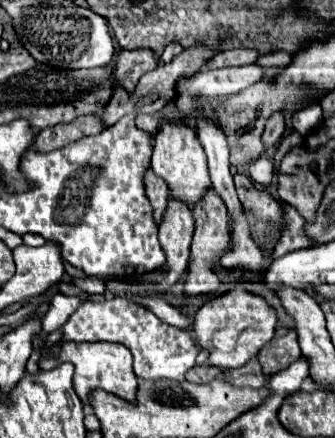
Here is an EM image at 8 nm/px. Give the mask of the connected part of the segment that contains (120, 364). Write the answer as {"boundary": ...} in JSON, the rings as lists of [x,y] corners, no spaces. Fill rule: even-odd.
{"boundary":[[[40,335],[34,337],[32,341],[34,349],[40,349],[40,359],[38,359],[38,367],[42,371],[54,369],[64,361],[70,361],[74,365],[74,391],[78,393],[78,397],[82,399],[84,405],[88,405],[88,393],[92,389],[102,389],[108,393],[114,393],[122,399],[134,401],[136,397],[136,387],[138,387],[138,379],[132,371],[132,353],[120,345],[120,343],[74,343],[74,341],[64,341],[60,345],[58,353],[52,353],[50,349],[44,349],[44,339]]]}

